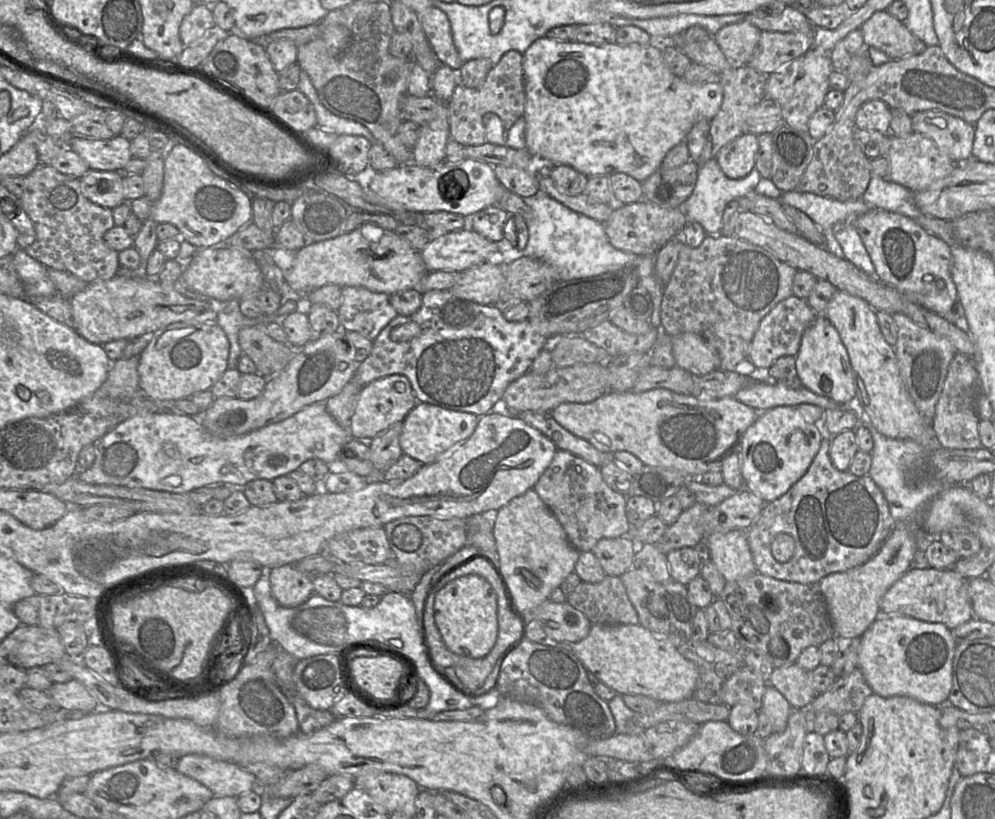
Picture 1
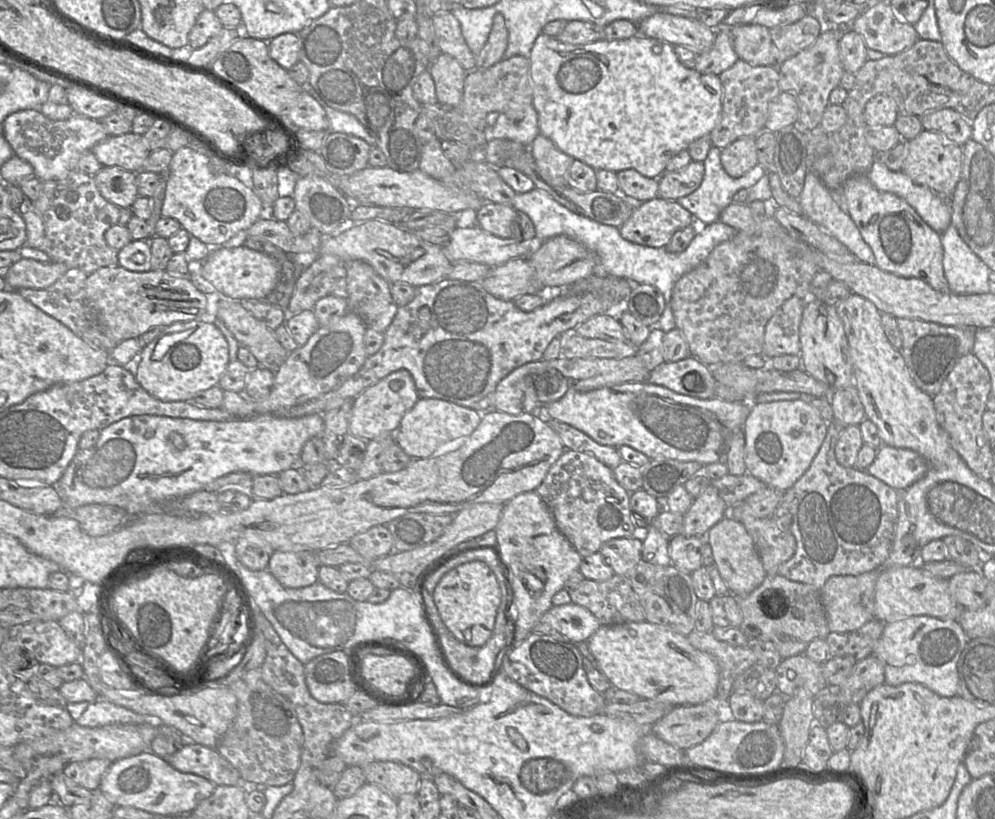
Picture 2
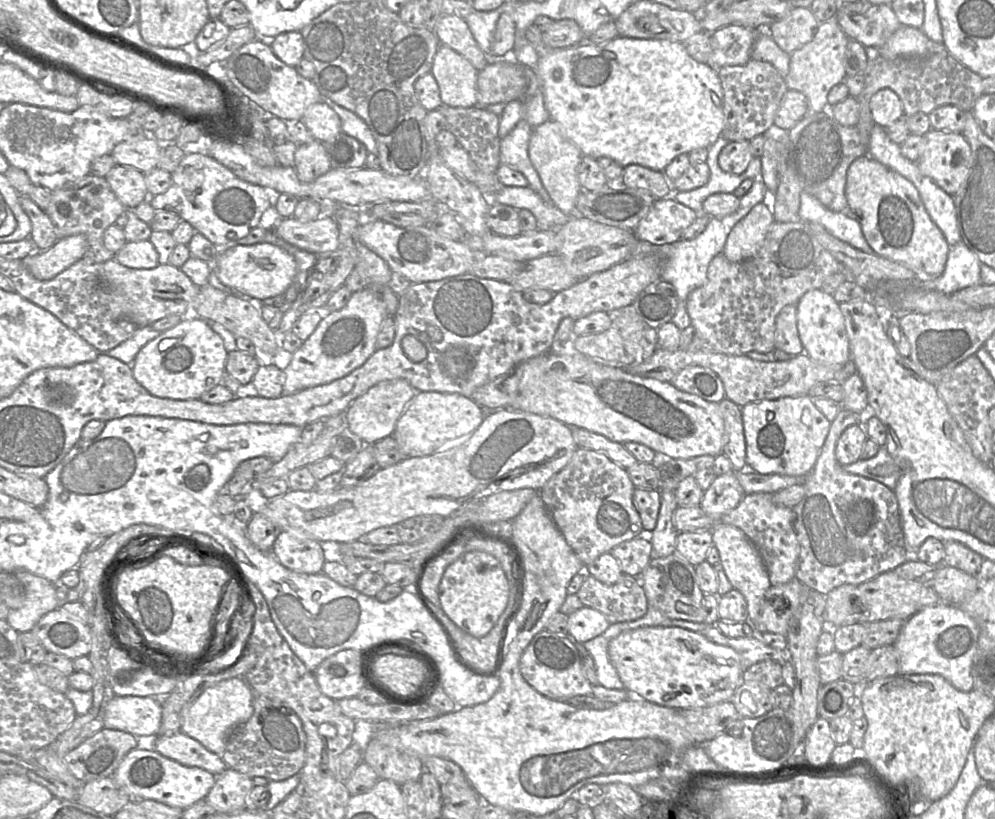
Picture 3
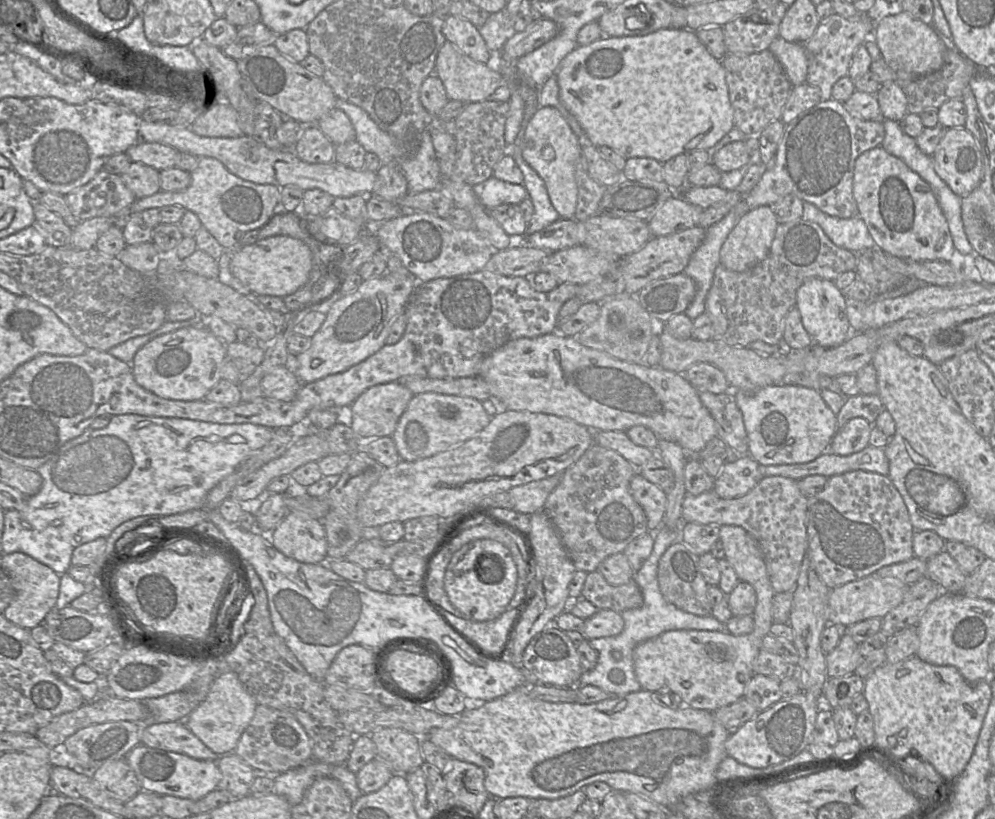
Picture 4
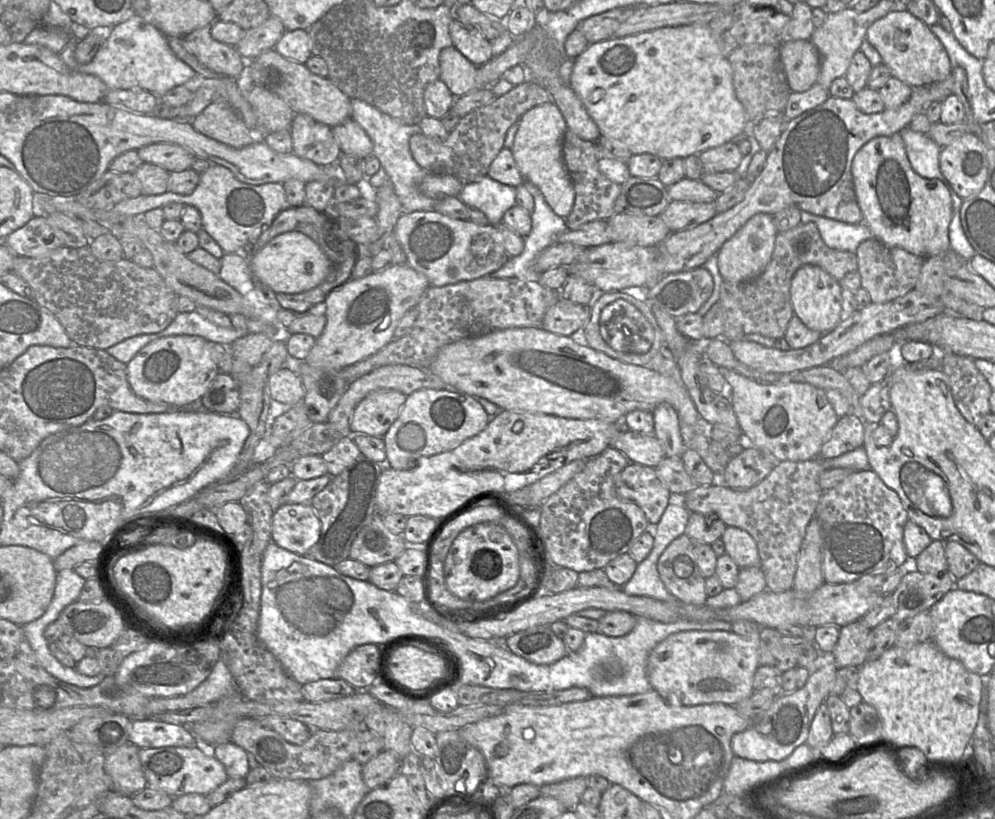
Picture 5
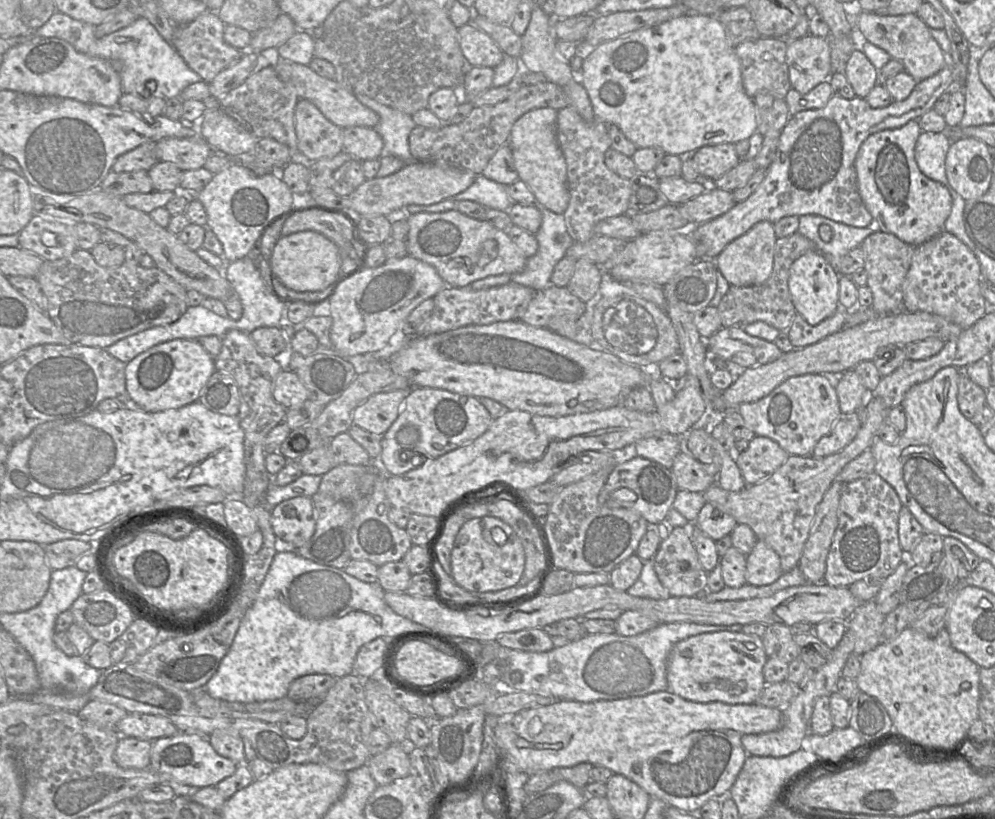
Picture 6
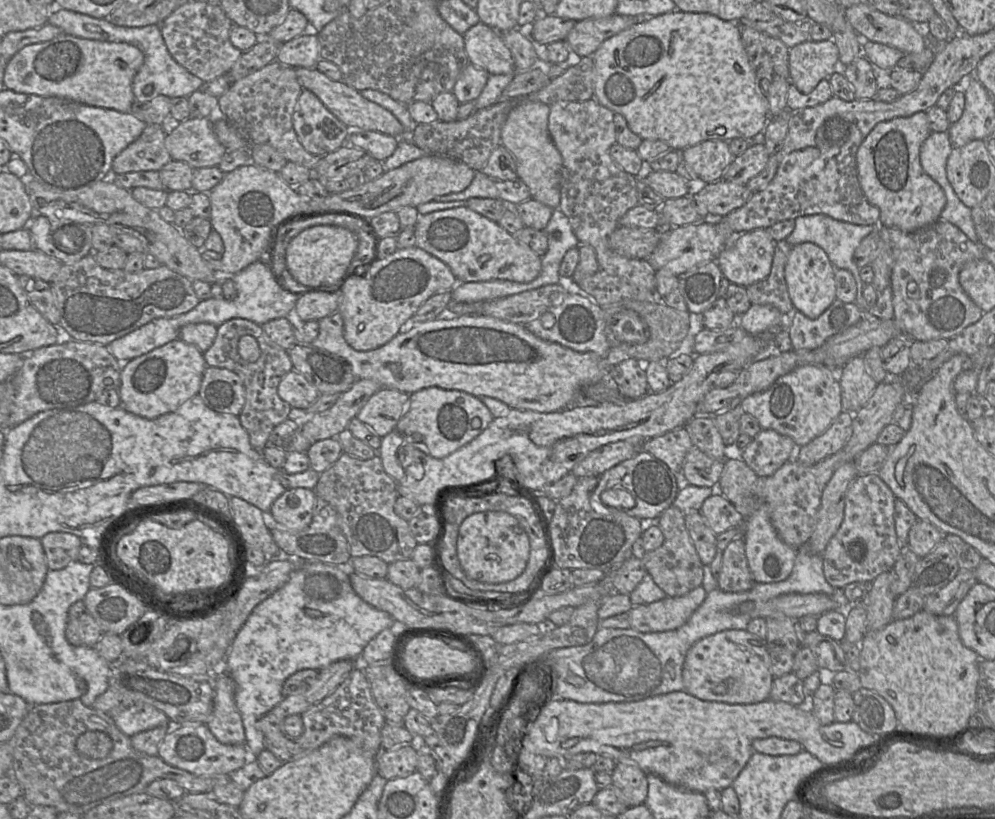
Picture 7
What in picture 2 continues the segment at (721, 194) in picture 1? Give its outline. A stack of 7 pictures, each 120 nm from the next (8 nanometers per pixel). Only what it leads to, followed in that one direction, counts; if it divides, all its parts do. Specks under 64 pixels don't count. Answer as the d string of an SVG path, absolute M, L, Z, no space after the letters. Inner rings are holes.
M712 146L706 159L703 161L705 173L700 186L691 194L676 200L683 208L688 210L699 225L708 225L719 220L720 214L732 203L735 193L741 189L749 189L755 185L765 174L766 170L759 164L739 178L730 177L723 169L720 160L721 149Z

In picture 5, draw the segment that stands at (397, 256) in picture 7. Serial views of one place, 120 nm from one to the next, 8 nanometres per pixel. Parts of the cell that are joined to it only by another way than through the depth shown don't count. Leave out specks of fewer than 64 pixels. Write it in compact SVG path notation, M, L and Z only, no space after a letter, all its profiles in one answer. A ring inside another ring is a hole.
M394 264L386 270L349 279L327 296L327 323L305 362L314 367L342 370L376 354L394 339L399 321L418 304L429 286L426 276L407 264Z

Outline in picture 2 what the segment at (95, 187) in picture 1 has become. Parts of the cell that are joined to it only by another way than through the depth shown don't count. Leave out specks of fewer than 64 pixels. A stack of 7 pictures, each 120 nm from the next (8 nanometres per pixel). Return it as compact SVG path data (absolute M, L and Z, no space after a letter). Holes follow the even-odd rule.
M108 166L94 175L101 195L119 208L131 208L137 199L136 173L118 166Z

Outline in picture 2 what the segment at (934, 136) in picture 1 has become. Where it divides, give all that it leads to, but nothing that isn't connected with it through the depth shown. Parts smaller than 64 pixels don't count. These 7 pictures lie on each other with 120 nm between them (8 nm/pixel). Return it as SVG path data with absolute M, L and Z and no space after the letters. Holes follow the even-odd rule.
M953 109L935 110L920 118L923 130L937 132L950 143L963 147L972 136L971 122Z

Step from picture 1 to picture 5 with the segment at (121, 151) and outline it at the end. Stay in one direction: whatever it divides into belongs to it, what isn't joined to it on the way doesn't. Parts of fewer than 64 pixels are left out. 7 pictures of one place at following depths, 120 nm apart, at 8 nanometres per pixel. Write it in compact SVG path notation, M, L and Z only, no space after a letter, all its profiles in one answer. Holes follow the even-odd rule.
M154 143L137 150L143 162L158 165L168 172L191 168L195 157L183 147L172 143Z

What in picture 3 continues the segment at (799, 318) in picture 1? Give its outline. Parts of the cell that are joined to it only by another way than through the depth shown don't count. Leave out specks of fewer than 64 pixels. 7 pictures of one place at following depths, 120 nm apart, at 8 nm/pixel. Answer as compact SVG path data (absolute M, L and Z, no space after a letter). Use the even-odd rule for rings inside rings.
M797 304L785 306L776 318L775 346L793 356L802 354L804 346L797 327Z

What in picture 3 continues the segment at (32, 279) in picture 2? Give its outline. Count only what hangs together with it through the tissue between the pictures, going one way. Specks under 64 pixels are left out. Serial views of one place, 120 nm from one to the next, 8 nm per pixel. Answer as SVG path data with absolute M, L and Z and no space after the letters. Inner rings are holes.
M75 234L61 239L45 251L22 259L28 271L39 280L50 280L84 257L87 237Z

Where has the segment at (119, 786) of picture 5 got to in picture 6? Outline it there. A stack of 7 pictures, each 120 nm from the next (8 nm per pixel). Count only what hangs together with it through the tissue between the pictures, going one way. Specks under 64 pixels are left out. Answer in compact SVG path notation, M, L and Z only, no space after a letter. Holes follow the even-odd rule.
M120 736L114 753L114 760L123 768L149 768L152 744L153 741L150 740Z

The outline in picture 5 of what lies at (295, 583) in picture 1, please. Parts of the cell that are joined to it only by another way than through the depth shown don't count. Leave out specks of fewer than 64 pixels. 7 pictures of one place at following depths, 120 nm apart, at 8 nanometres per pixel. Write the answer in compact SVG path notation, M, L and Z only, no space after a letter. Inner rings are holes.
M310 503L284 504L272 517L272 541L298 555L308 556L308 551L315 545L321 534L321 522Z

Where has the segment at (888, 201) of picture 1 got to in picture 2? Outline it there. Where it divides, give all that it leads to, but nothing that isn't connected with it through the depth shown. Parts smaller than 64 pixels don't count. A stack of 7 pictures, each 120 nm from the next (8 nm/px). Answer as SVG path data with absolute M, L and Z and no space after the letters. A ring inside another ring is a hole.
M878 157L866 175L878 190L905 200L937 233L942 234L952 224L951 206L947 198L914 183L902 171L889 170Z

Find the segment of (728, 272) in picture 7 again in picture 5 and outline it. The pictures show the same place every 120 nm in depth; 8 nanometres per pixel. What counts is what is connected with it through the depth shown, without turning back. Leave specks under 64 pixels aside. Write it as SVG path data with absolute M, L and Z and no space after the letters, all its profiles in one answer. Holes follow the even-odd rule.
M767 213L752 216L718 251L718 269L727 282L740 283L755 279L768 266L777 236L774 218Z

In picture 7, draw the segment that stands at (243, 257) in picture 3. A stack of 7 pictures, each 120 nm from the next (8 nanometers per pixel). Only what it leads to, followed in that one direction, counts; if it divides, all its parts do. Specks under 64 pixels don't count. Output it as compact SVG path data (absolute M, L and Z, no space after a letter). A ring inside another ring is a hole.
M316 225L293 235L287 245L286 267L299 283L309 287L333 286L346 278L347 269L358 246L357 236L347 228Z

